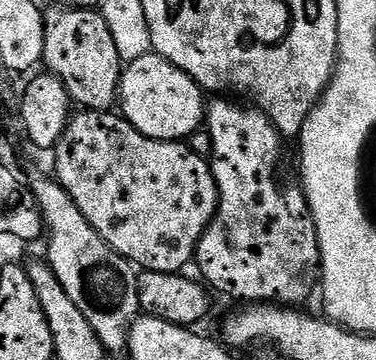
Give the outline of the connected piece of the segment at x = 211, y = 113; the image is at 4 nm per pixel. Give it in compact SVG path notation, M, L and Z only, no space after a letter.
M216 98L216 100L207 105L206 108L206 132L208 128L208 136L212 139L212 156L210 155L210 163L212 173L216 179L218 186L218 194L220 195L220 205L216 211L216 216L210 222L210 226L202 234L202 238L196 247L196 255L194 257L195 267L200 267L199 275L206 281L209 289L221 292L224 296L233 296L236 300L248 300L247 302L271 302L277 306L304 306L308 300L308 295L312 292L312 287L317 287L318 273L320 271L320 247L318 246L318 230L314 226L314 218L312 211L308 208L308 199L304 193L303 187L299 183L288 184L283 188L280 185L280 159L284 156L284 144L280 132L272 123L270 118L266 118L266 114L255 106L245 106L243 103L231 104L231 99Z

